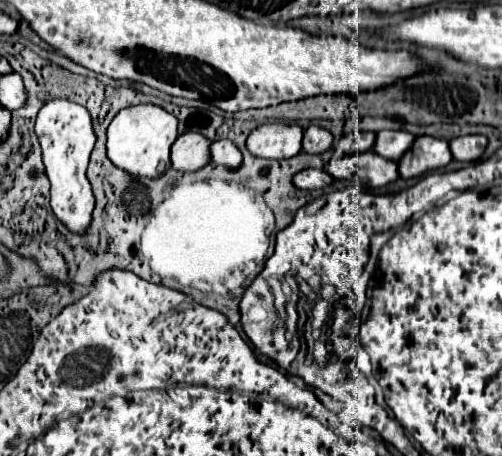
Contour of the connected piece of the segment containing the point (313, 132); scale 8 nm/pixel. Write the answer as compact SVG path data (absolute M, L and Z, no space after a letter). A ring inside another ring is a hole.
M309 126L305 130L305 136L303 136L303 152L323 154L323 152L327 152L333 146L335 146L335 138L325 128Z

